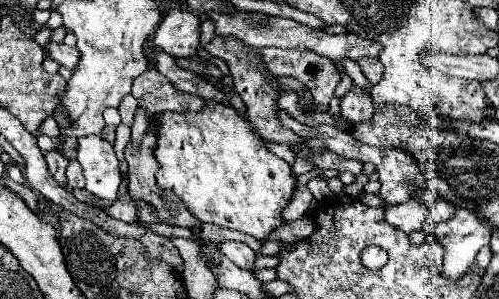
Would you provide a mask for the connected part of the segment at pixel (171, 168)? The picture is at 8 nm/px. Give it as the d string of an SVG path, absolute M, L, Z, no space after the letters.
M205 100L205 106L203 106L199 112L165 112L165 114L155 114L155 120L157 120L157 126L153 126L153 130L157 130L157 146L153 148L153 152L155 152L157 162L161 164L161 170L157 172L157 184L159 184L161 188L171 188L171 190L187 204L187 208L191 210L191 214L195 214L201 222L213 222L213 224L217 224L217 226L231 228L231 230L235 228L235 230L245 232L245 234L249 234L249 236L253 236L253 238L257 238L257 240L261 240L261 242L267 240L269 232L271 232L275 226L279 226L279 224L283 222L283 220L281 220L281 210L287 206L287 202L289 202L289 198L291 198L291 194L293 194L293 190L295 190L295 176L291 174L291 166L289 166L285 160L281 160L279 156L275 156L273 152L269 152L267 146L265 146L265 142L255 136L255 132L253 132L253 128L249 126L247 118L241 116L241 114L239 114L235 108L231 108L229 104L207 102L207 100Z

